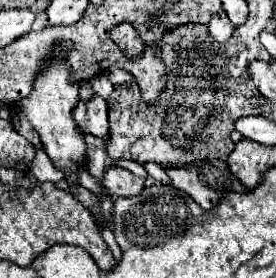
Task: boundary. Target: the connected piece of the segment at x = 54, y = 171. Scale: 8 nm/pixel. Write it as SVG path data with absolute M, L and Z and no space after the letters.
M42 149L36 151L36 157L34 157L32 165L30 165L30 171L34 173L34 177L36 177L40 183L44 183L44 181L56 183L56 181L60 181L60 179L66 179L66 173L64 173L62 169L54 167L52 161L48 159L48 155L46 155Z

